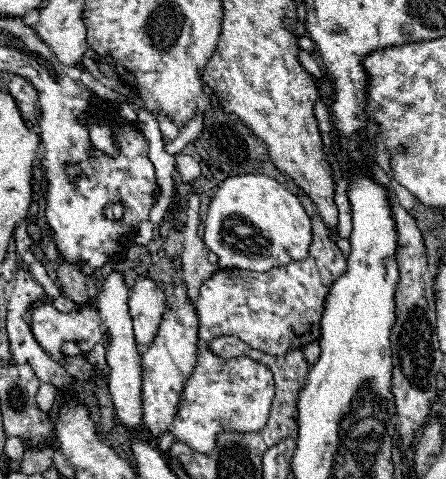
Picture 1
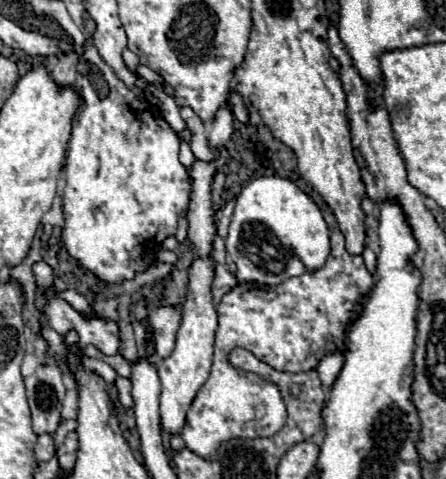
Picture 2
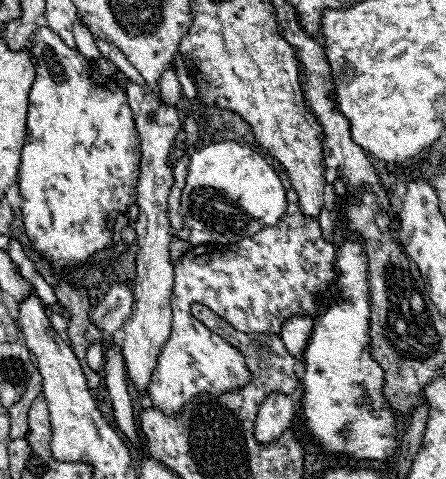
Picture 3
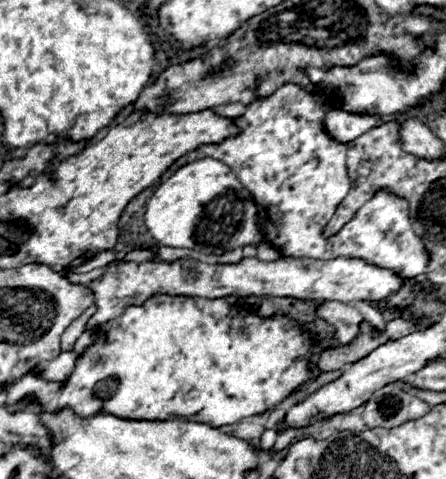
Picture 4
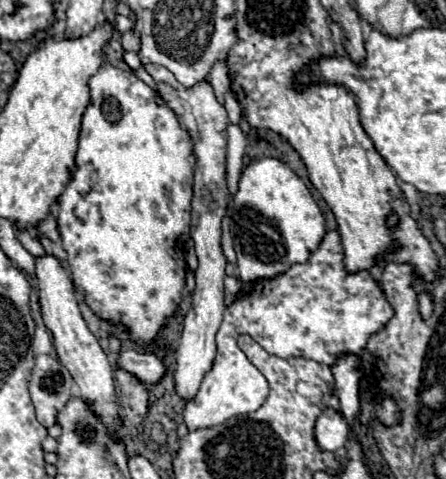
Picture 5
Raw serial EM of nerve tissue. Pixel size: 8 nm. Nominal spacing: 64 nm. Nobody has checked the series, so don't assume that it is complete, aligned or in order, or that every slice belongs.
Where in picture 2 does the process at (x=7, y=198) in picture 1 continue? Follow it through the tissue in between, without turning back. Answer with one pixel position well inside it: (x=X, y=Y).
(x=14, y=183)

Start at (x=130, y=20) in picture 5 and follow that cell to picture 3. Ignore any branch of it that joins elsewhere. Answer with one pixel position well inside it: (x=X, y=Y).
(x=60, y=13)

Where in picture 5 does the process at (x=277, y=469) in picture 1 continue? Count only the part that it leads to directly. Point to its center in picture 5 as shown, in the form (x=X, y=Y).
(x=331, y=430)

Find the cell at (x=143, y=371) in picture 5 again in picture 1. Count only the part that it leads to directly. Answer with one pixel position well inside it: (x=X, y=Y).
(x=147, y=299)

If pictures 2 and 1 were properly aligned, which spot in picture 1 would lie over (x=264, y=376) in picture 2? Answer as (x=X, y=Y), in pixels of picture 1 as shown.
(x=254, y=363)

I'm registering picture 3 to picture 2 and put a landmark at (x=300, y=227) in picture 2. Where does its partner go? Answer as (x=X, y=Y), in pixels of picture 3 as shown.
(x=256, y=187)

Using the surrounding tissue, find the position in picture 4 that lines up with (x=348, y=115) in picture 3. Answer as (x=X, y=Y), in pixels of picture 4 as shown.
(x=111, y=101)

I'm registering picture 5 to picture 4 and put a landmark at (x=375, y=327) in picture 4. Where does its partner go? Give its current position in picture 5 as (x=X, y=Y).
(x=140, y=384)

